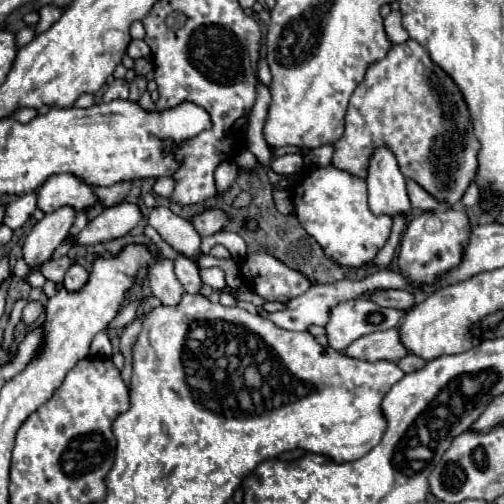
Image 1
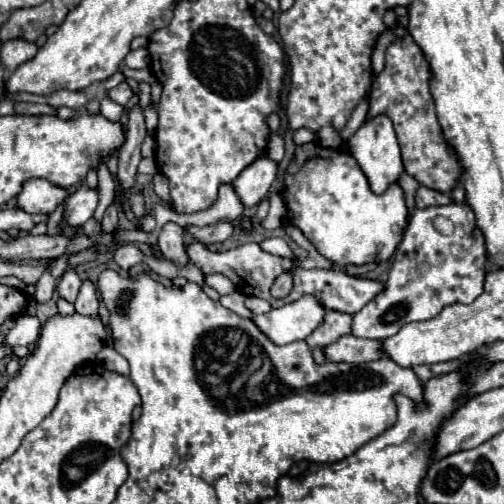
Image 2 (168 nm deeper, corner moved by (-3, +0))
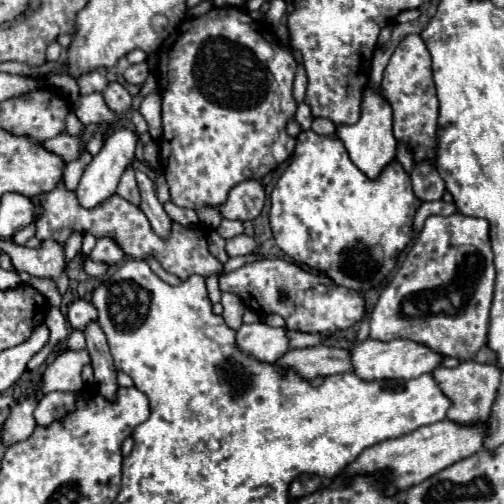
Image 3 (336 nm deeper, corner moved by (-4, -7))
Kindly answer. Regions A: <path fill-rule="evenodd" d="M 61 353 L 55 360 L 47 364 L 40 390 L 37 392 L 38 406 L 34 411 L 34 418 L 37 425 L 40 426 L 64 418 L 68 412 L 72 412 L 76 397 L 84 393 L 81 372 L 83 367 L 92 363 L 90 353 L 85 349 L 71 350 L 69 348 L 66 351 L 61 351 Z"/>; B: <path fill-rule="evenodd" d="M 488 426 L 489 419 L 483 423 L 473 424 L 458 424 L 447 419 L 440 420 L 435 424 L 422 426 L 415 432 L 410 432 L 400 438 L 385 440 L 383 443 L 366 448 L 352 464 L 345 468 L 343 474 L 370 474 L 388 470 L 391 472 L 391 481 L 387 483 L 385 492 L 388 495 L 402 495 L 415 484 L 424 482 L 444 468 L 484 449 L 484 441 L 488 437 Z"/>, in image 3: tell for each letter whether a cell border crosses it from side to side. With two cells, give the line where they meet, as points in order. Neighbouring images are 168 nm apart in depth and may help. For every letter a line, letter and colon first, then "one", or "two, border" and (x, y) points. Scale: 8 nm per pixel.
A: two, border (82, 390), (49, 391), (38, 400)
B: one

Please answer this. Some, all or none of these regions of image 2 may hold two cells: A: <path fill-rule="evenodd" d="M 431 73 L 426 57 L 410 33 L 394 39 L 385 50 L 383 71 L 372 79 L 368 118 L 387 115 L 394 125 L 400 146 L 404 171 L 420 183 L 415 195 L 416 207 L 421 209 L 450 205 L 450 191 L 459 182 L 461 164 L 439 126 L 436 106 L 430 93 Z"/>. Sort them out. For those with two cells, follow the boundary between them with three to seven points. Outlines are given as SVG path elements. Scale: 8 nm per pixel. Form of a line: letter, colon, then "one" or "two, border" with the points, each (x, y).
A: two, border (421, 185), (435, 189), (449, 194)

